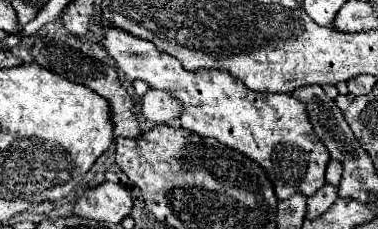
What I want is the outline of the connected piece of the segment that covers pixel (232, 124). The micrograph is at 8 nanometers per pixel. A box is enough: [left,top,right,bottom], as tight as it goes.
[100,27,330,199]

